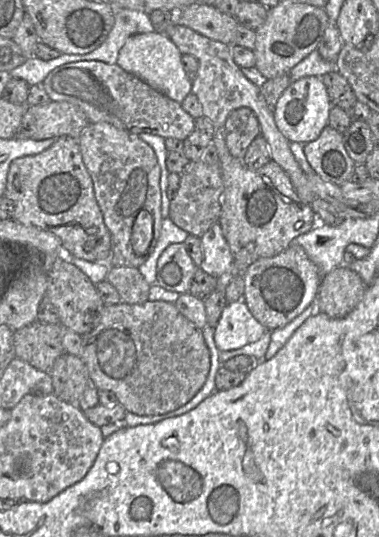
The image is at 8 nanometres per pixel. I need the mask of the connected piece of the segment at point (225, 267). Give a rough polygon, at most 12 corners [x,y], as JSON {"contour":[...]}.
{"contour":[[219,222],[201,236],[199,268],[216,277],[233,268]]}

